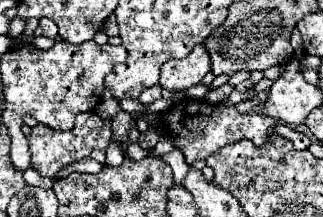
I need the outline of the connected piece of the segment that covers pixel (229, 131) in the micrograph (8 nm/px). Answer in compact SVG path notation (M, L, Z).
M182 99L182 101L172 103L166 111L162 111L156 129L158 133L168 135L174 141L174 147L184 153L188 165L192 165L198 159L206 159L216 149L234 141L248 139L254 145L264 145L264 141L272 137L278 125L276 119L254 109L242 113L236 109L236 105L228 105L226 99L222 99L220 103L210 103L206 99Z

